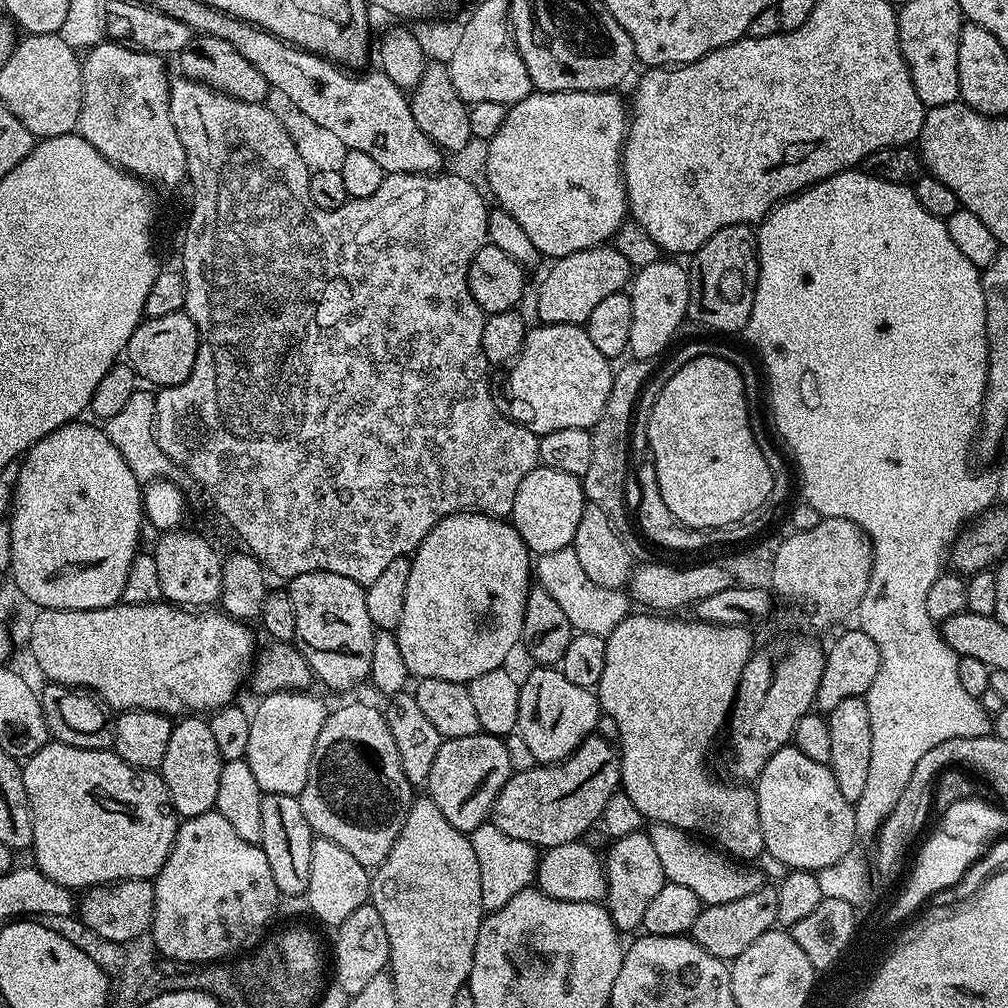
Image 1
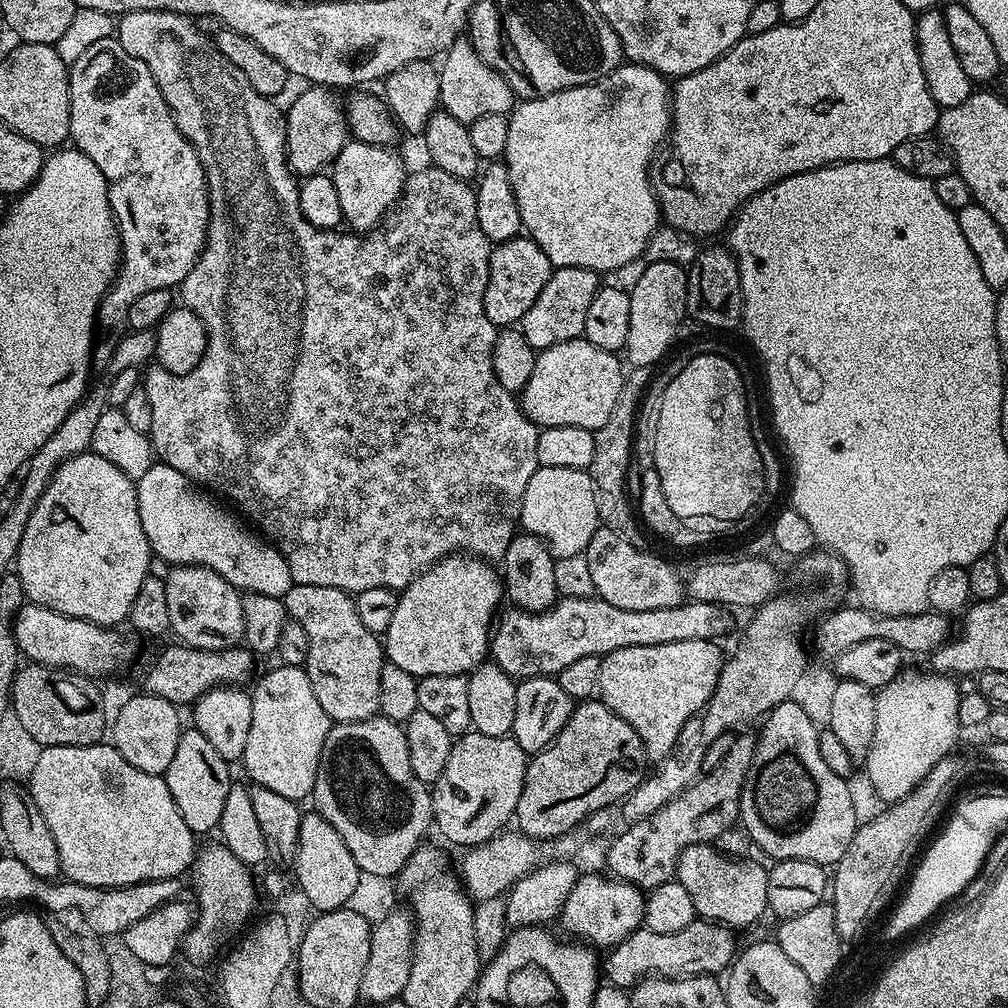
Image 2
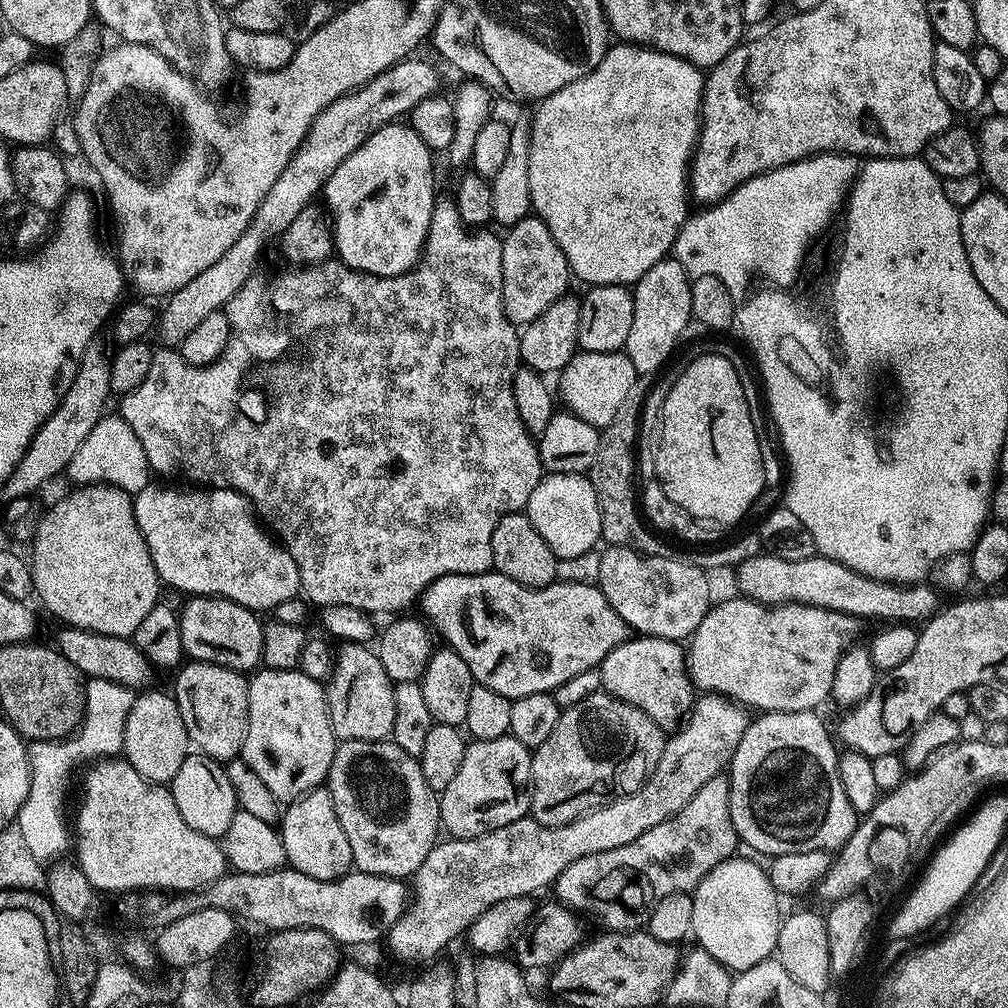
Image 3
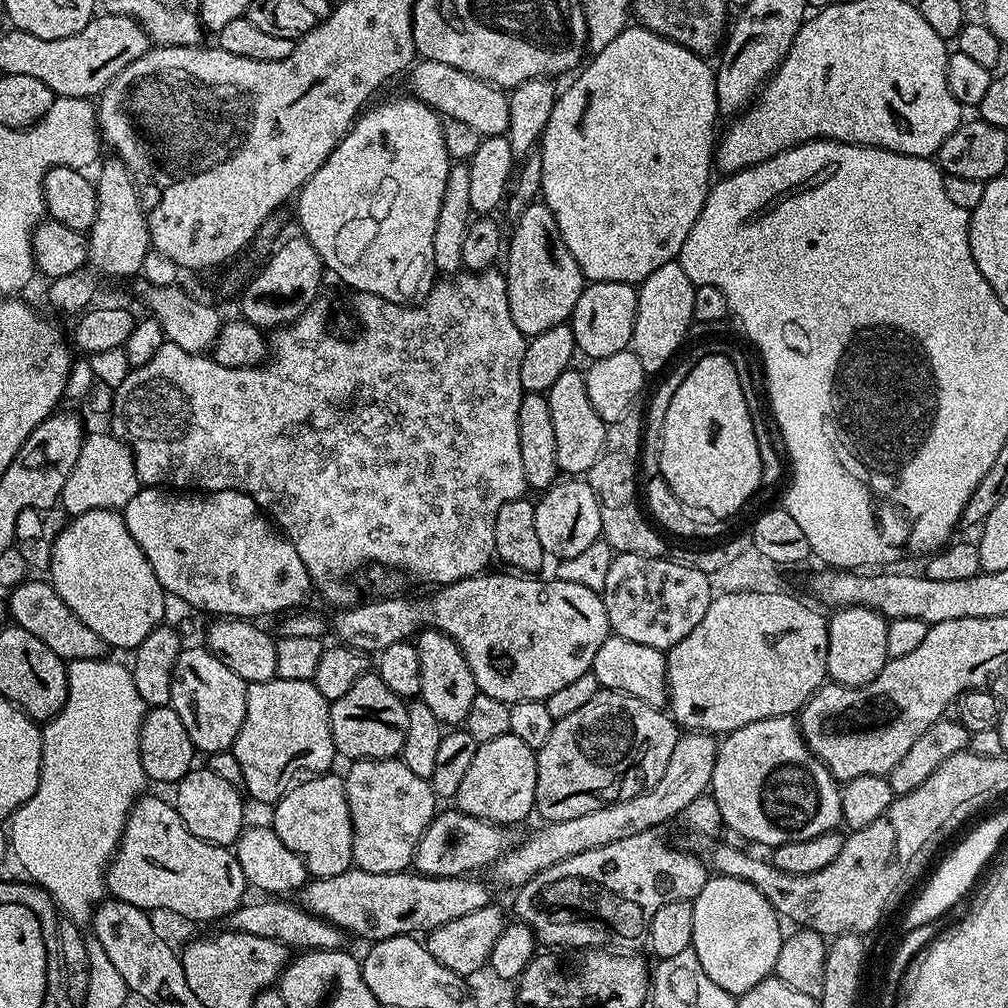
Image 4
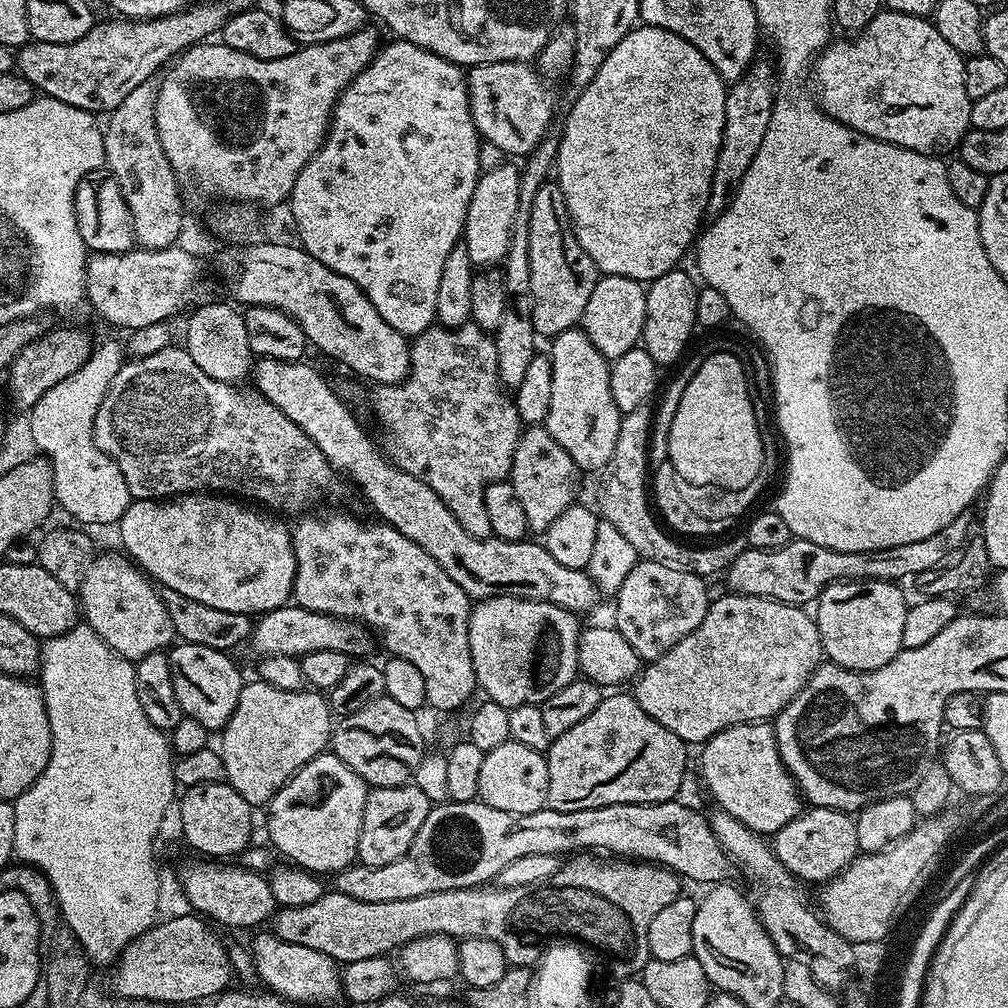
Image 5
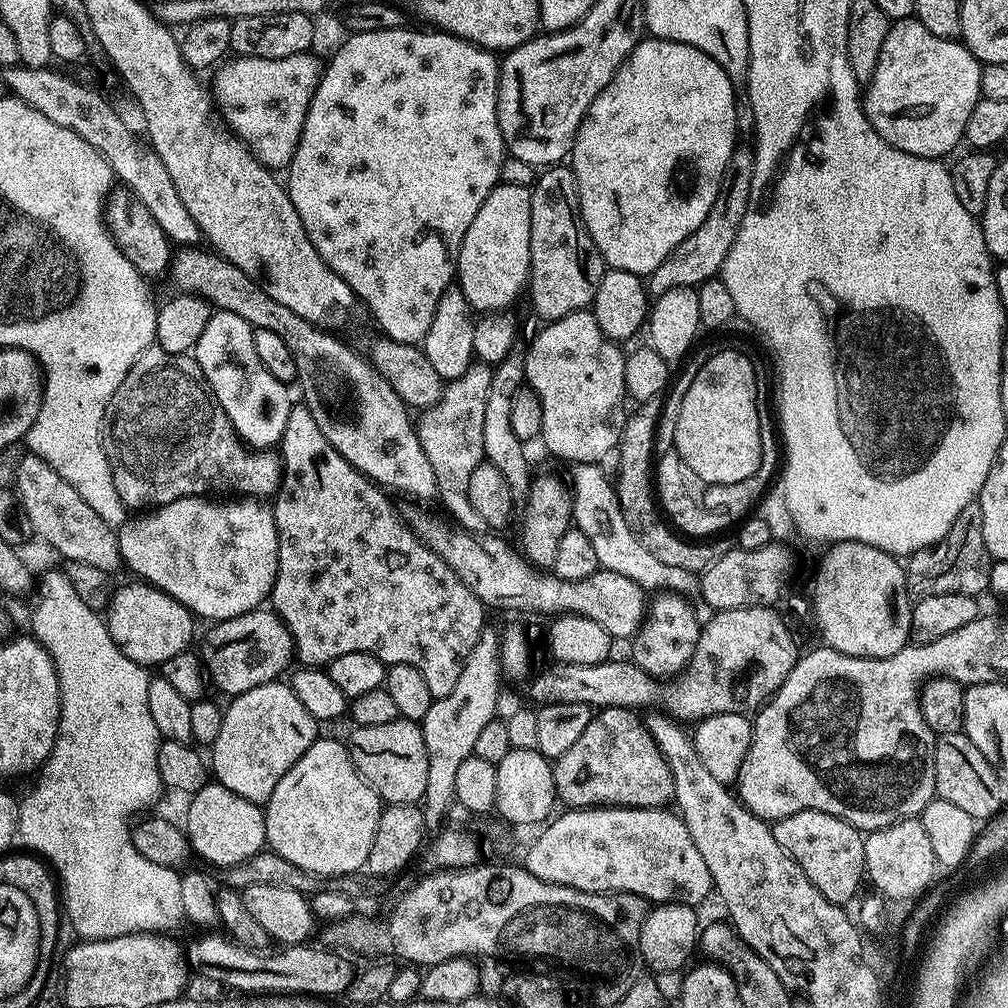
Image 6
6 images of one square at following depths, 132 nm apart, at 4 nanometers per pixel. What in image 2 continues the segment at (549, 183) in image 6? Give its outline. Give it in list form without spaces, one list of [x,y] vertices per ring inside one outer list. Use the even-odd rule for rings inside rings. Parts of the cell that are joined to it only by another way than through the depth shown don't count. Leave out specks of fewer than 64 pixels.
[[[521,234],[504,240],[493,247],[490,254],[490,274],[486,282],[486,294],[484,295],[484,305],[486,306],[486,318],[497,326],[519,325],[522,314],[534,306],[538,294],[542,294],[542,286],[550,278],[553,271],[550,258],[527,236]]]

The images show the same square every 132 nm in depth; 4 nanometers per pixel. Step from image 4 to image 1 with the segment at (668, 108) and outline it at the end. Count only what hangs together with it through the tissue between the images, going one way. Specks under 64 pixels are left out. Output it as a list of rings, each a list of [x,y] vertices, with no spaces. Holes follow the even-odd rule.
[[[616,90],[607,92],[538,92],[533,91],[532,95],[524,100],[520,100],[517,104],[508,108],[506,118],[502,122],[502,126],[498,126],[498,134],[494,134],[492,139],[487,141],[488,157],[484,160],[484,172],[488,175],[487,191],[492,191],[491,199],[495,201],[499,207],[510,214],[510,218],[514,218],[514,222],[518,222],[518,226],[522,226],[522,230],[526,230],[526,234],[530,237],[530,242],[534,242],[534,246],[539,250],[541,257],[559,258],[569,256],[578,250],[586,250],[587,248],[601,247],[605,242],[611,241],[629,215],[628,211],[628,195],[624,189],[624,169],[622,167],[622,153],[624,150],[624,142],[628,134],[628,126],[630,123],[630,108],[620,97],[621,93]]]

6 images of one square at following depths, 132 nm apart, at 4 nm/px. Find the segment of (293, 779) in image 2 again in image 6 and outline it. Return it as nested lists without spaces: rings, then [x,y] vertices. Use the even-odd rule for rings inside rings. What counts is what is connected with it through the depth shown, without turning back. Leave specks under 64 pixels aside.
[[[284,682],[254,686],[254,690],[231,697],[229,704],[232,705],[224,708],[222,731],[210,745],[211,775],[226,786],[226,790],[234,790],[238,798],[267,805],[270,794],[274,794],[274,786],[278,786],[294,762],[298,762],[318,739],[318,722],[310,710],[298,702],[291,686]]]

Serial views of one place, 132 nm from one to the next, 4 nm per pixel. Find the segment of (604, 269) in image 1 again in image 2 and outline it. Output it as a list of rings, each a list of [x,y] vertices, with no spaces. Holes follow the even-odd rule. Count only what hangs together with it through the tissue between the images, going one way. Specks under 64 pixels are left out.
[[[566,266],[552,271],[546,286],[542,286],[542,294],[538,294],[534,306],[522,314],[518,325],[520,333],[537,350],[549,348],[558,342],[578,340],[584,335],[586,314],[590,311],[590,302],[594,302],[594,294],[602,286],[601,273],[578,266]]]

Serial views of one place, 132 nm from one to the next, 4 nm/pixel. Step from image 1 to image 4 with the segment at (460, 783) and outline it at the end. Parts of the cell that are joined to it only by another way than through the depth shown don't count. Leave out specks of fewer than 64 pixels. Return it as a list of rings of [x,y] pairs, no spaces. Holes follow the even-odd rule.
[[[512,735],[502,738],[490,738],[490,742],[477,744],[474,759],[462,778],[462,786],[458,786],[458,794],[454,797],[457,809],[470,814],[479,820],[489,820],[492,824],[513,826],[519,820],[524,820],[528,815],[533,815],[536,802],[536,752],[522,738]]]

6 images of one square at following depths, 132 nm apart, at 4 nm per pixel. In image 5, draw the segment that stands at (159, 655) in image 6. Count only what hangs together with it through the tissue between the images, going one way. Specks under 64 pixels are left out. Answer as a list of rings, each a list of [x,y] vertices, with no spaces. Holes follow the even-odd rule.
[[[108,552],[91,561],[78,589],[78,604],[98,638],[122,658],[135,662],[146,654],[165,651],[173,643],[174,633],[153,581],[127,555],[119,555]]]

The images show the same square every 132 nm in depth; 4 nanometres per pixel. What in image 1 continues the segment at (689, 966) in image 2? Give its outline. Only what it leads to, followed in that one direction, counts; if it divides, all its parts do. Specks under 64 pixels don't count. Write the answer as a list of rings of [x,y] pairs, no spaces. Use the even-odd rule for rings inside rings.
[[[765,886],[754,890],[754,894],[746,894],[746,898],[734,898],[734,902],[725,904],[709,904],[701,907],[698,918],[690,933],[692,939],[702,946],[702,950],[710,950],[714,958],[725,962],[736,959],[754,938],[762,938],[762,934],[773,931],[778,924],[777,889]]]

